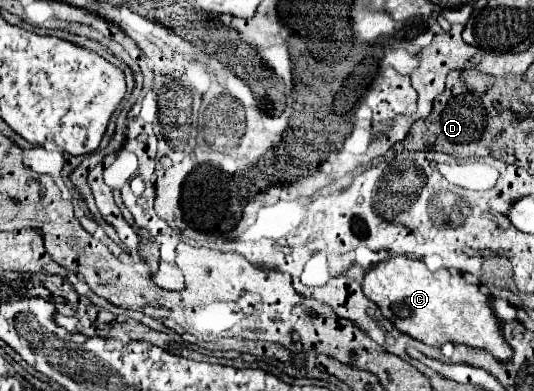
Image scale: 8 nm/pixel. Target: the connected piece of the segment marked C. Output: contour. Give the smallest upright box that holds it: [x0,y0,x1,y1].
[363,256,511,360]

